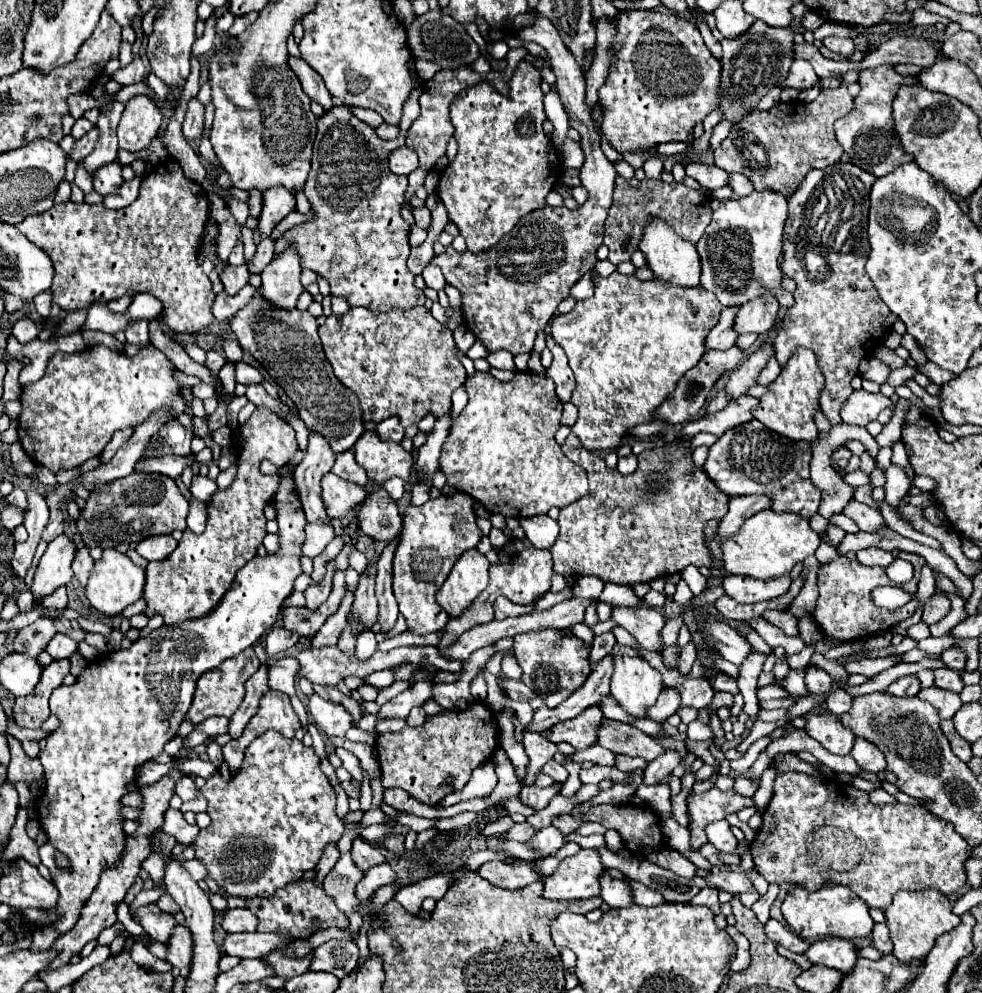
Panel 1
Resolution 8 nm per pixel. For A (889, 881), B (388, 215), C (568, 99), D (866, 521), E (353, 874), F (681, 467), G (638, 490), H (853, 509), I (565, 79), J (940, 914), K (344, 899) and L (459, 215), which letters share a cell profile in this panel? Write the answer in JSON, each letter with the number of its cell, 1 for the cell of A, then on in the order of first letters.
{"A":1,"B":2,"C":3,"D":4,"E":5,"F":6,"G":6,"H":4,"I":3,"J":7,"K":5,"L":8}

